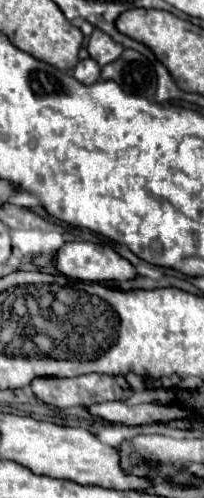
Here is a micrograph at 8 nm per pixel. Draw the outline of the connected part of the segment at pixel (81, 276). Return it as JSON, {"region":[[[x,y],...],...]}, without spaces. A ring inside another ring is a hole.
{"region":[[[65,242],[53,264],[61,274],[83,282],[131,280],[137,276],[135,268],[113,248],[93,242]]]}

